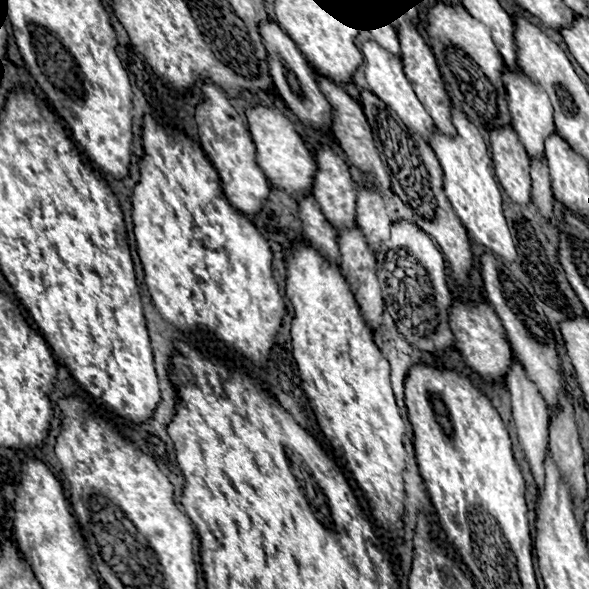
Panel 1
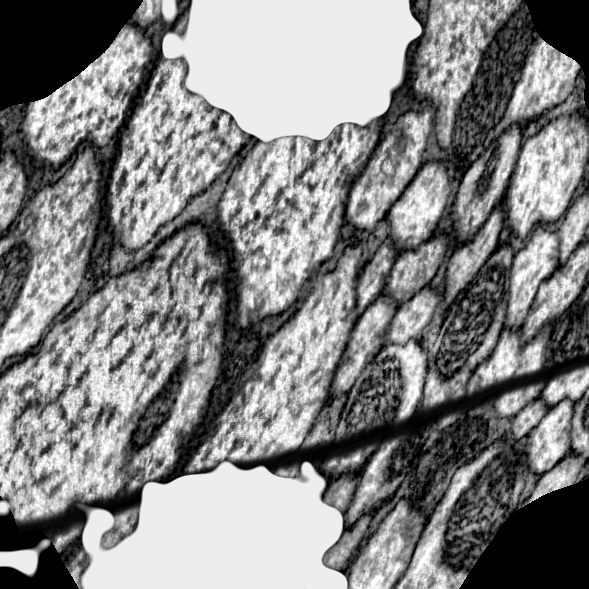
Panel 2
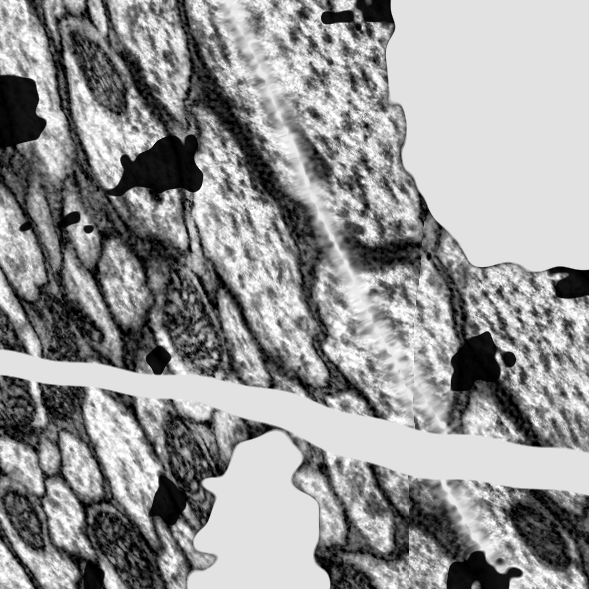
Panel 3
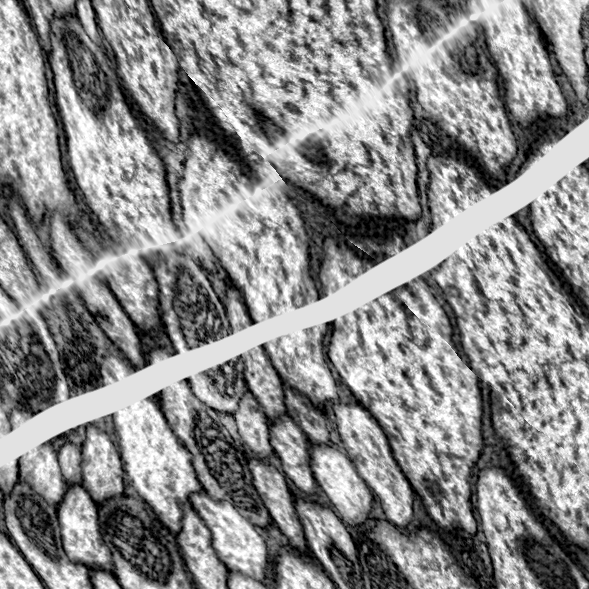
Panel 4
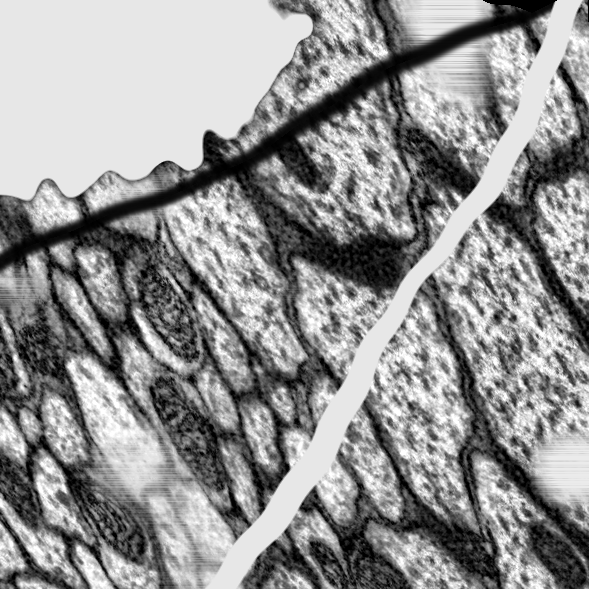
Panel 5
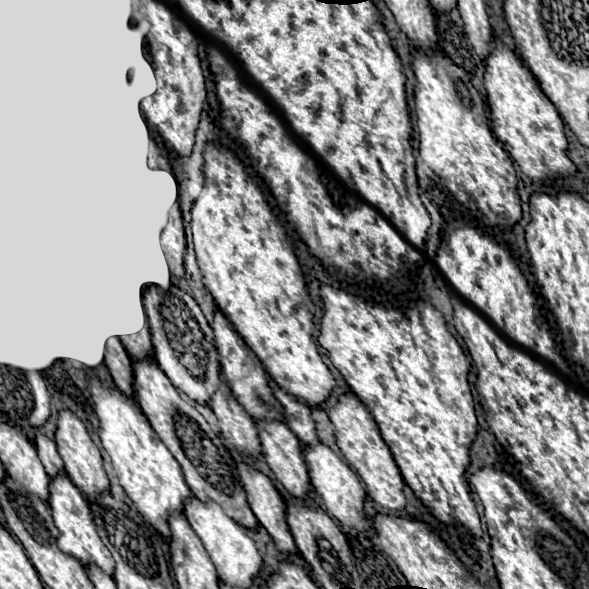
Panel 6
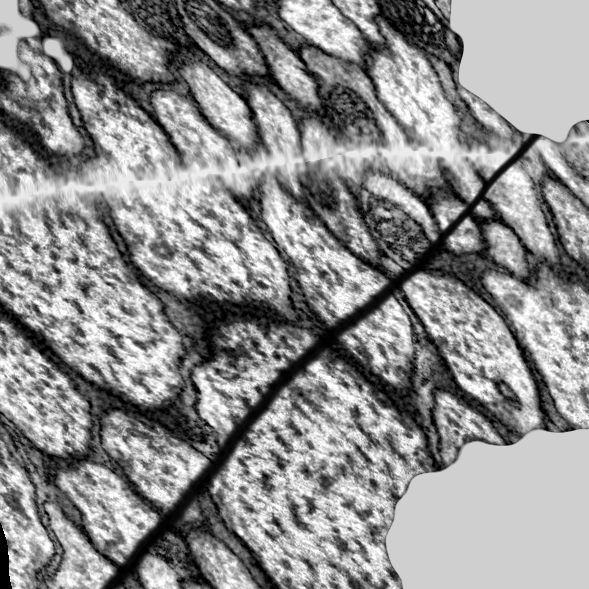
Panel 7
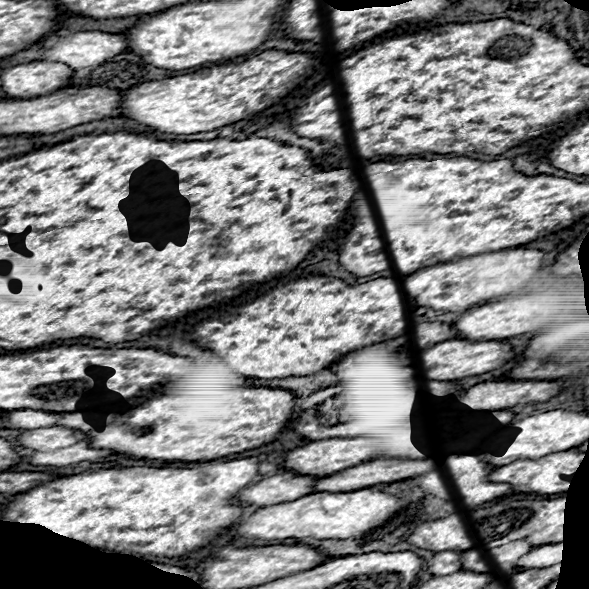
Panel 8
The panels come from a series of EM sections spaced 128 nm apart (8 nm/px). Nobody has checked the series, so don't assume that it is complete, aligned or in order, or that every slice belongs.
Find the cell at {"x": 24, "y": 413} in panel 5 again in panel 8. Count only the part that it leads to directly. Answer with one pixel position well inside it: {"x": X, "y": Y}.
{"x": 447, "y": 562}

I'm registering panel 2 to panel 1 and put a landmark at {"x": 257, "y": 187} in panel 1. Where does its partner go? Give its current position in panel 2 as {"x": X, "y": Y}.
{"x": 369, "y": 212}

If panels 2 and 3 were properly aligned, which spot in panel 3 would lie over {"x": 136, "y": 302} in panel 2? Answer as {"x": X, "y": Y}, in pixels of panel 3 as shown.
{"x": 385, "y": 148}

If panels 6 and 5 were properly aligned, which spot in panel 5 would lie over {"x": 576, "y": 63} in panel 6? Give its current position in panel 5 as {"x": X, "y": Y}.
{"x": 588, "y": 37}

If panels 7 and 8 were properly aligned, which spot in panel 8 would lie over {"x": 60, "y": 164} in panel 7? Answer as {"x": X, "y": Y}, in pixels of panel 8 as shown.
{"x": 516, "y": 147}

